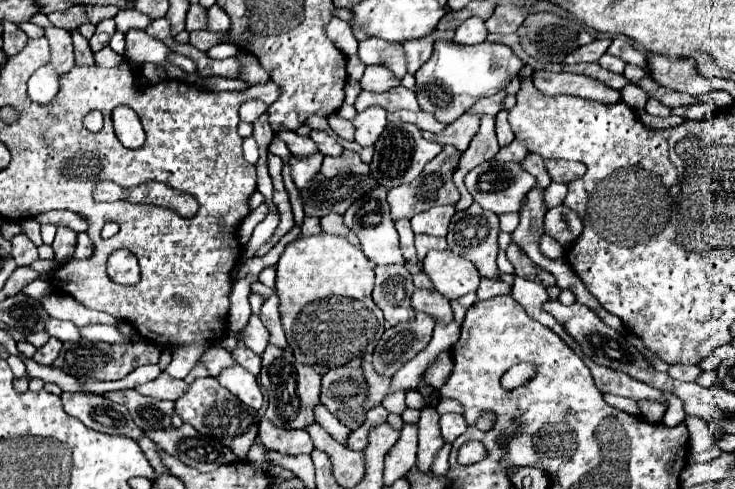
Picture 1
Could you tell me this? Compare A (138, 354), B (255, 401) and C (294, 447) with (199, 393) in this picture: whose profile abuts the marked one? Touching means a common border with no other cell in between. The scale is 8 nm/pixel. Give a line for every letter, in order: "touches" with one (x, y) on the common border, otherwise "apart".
A: apart
B: touches (234, 395)
C: touches (257, 428)

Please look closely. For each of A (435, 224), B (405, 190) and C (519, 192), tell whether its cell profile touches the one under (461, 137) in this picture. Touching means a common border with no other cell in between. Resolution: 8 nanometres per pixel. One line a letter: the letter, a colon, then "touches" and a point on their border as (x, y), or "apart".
A: apart
B: touches (454, 146)
C: apart

